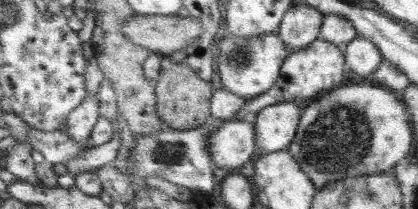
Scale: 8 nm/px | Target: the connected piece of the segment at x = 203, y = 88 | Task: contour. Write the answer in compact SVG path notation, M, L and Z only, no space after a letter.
M164 56L156 83L158 115L170 125L171 129L193 130L212 119L211 101L214 91L190 66L174 62L168 56Z

